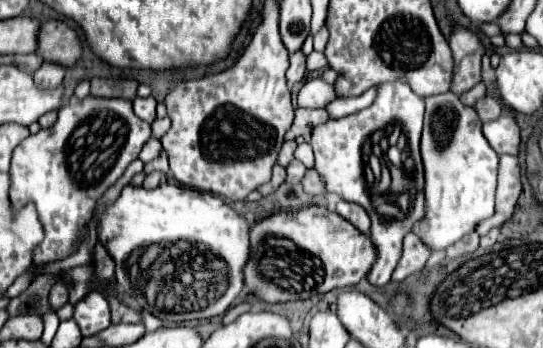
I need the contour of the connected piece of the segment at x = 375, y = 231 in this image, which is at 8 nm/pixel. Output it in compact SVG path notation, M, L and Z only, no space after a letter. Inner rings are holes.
M389 82L379 88L375 102L339 120L325 122L313 128L309 144L315 152L315 168L323 176L327 190L339 194L347 202L361 204L371 218L371 240L377 248L377 262L367 280L371 286L383 288L401 258L403 236L425 214L423 198L423 164L419 156L419 140L423 128L425 100L405 84ZM397 144L397 154L391 150ZM379 156L389 162L381 164L381 172L373 172L369 158Z

